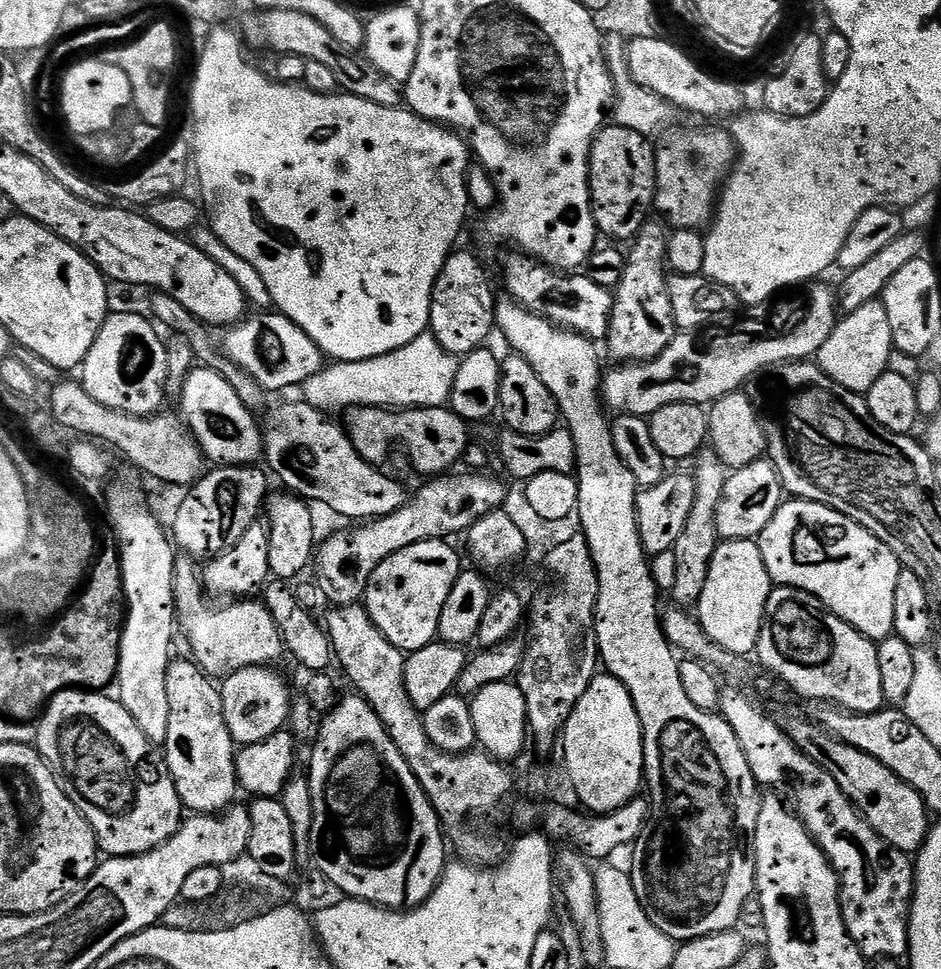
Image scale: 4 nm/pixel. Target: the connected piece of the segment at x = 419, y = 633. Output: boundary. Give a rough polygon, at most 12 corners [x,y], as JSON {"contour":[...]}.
{"contour":[[443,539],[398,550],[362,606],[407,654],[437,639],[462,571]]}

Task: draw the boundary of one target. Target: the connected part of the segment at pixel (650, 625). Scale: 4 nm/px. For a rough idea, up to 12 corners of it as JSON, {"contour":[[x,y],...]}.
{"contour":[[507,294],[496,328],[574,438],[596,645],[638,710],[642,910],[733,931],[762,789],[682,686],[638,485],[587,336]]}

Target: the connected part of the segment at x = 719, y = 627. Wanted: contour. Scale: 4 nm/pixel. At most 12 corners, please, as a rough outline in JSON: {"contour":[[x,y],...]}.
{"contour":[[756,540],[717,544],[702,630],[751,657],[773,587]]}

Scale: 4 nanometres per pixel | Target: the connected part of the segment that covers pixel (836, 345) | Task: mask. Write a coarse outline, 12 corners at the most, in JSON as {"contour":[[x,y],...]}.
{"contour":[[880,300],[837,319],[818,357],[838,386],[866,394],[894,349]]}

